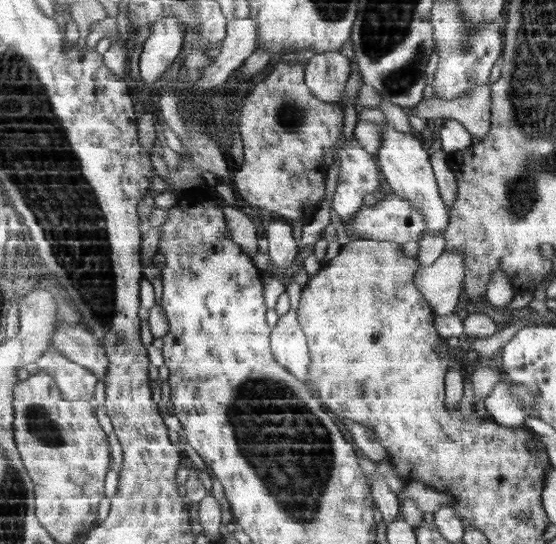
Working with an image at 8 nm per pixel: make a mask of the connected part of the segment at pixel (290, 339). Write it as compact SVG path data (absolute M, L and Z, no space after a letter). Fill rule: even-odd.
M294 281L290 287L288 287L288 293L291 299L291 310L279 318L275 328L271 333L271 348L275 354L275 358L284 366L286 369L291 370L296 377L300 377L302 381L310 383L309 369L311 364L312 351L309 348L307 335L300 327L298 323L298 310L301 302L301 295L303 289Z

